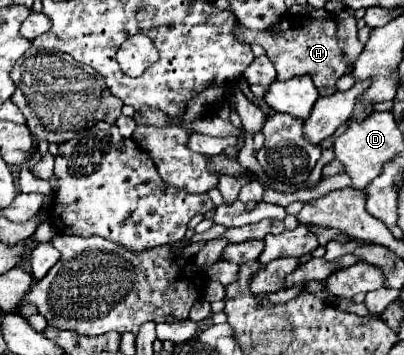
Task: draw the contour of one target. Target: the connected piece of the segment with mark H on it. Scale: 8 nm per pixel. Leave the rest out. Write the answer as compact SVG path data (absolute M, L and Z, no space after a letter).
M281 20L275 28L263 30L263 32L255 32L255 30L247 30L239 26L237 38L249 44L261 44L269 60L277 68L279 80L287 80L287 78L301 76L301 74L311 74L319 94L331 96L337 92L337 80L343 74L351 72L351 66L347 66L343 60L335 32L337 32L335 20L307 20L307 24L303 26L297 26L289 20Z

